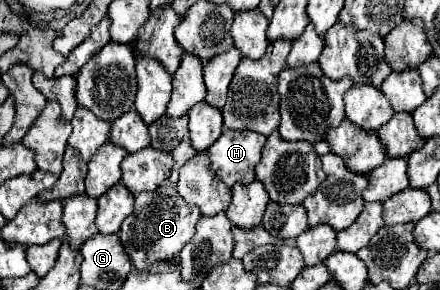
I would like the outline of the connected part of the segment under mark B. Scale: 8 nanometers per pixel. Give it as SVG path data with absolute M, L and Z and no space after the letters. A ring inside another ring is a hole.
M160 185L158 191L154 193L136 195L134 211L124 219L118 235L130 263L136 269L144 271L154 263L172 261L178 255L178 251L184 247L184 243L192 239L198 219L200 219L200 211L196 211L196 207L188 207L184 199L180 199L176 187Z

